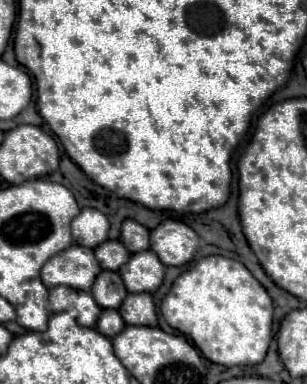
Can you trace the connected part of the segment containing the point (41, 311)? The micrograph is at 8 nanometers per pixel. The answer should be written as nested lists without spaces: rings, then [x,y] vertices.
[[[31,279],[27,283],[27,301],[17,305],[17,323],[31,331],[45,331],[49,309],[47,309],[47,287],[41,279]]]

